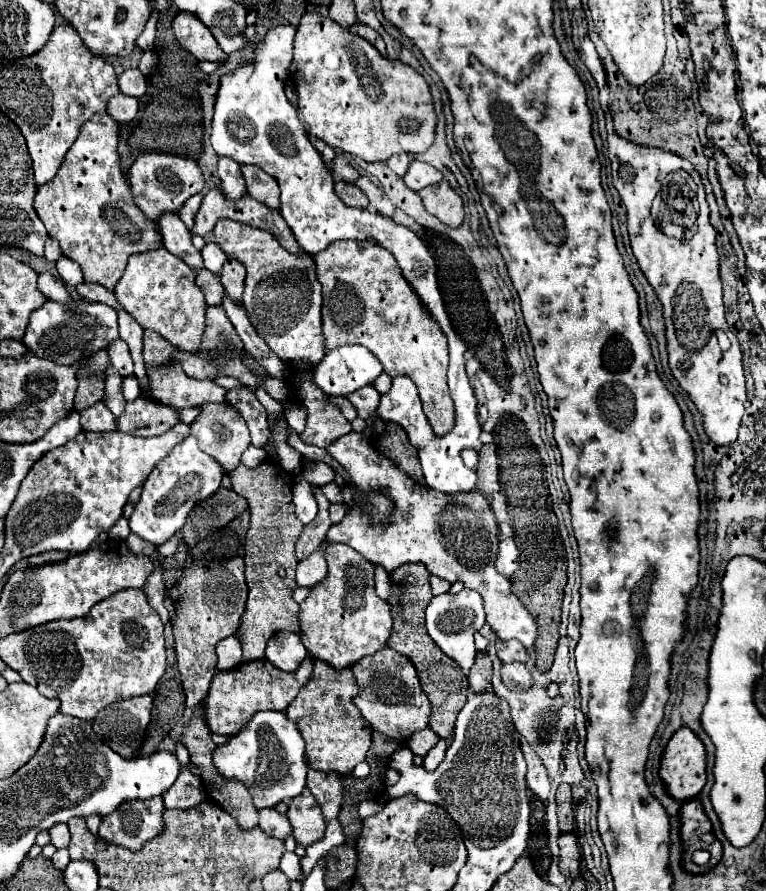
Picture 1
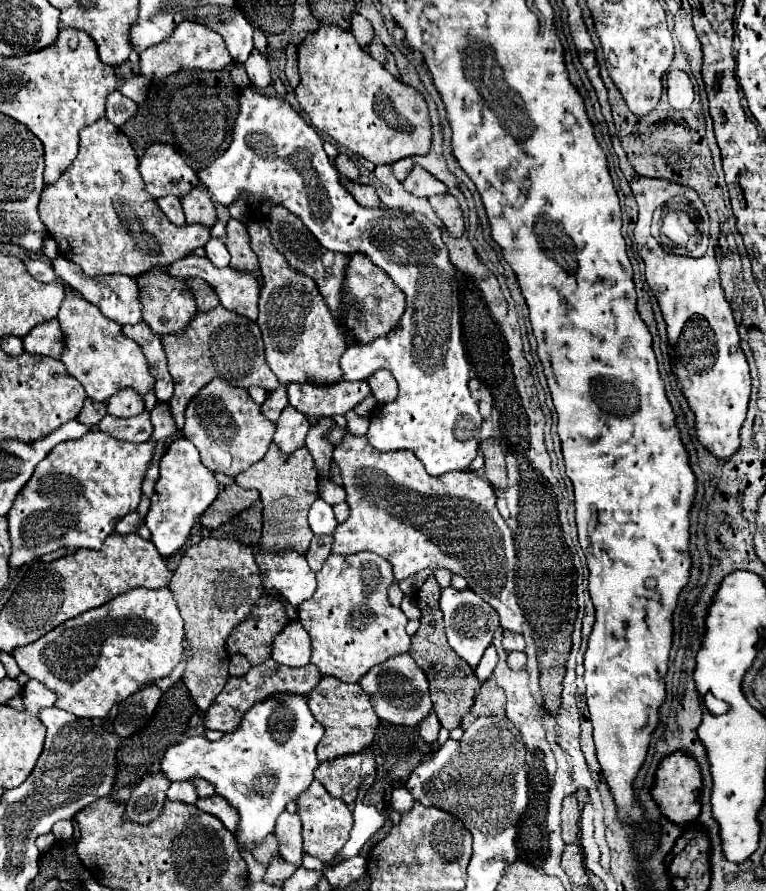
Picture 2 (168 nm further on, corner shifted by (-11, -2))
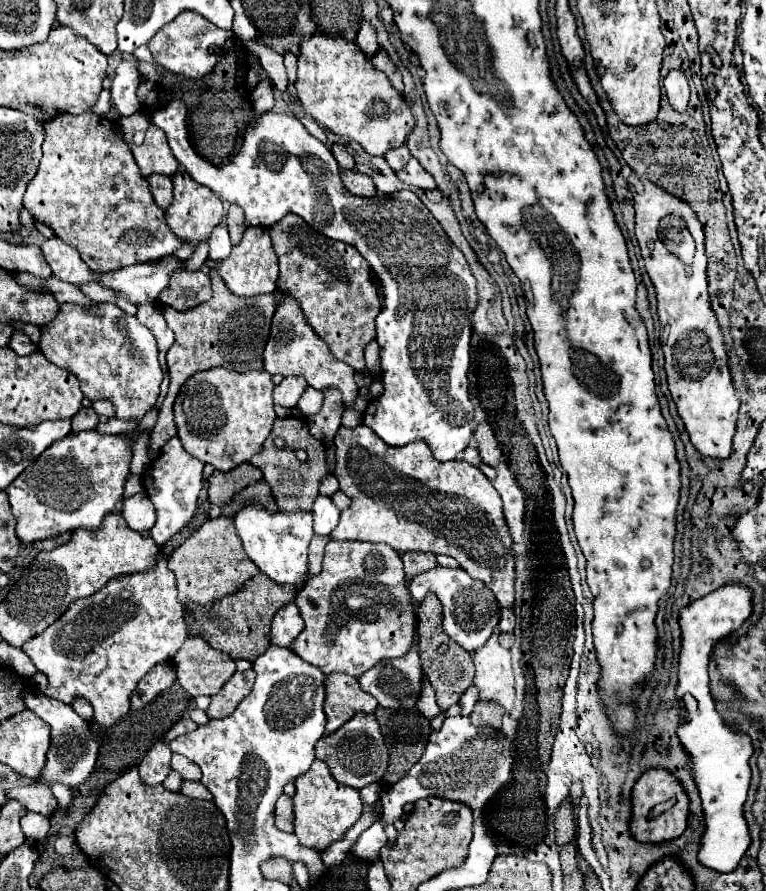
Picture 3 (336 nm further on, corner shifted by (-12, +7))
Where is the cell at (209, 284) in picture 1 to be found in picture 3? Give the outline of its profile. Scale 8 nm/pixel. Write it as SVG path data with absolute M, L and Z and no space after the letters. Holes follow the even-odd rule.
M179 270L169 276L169 286L157 296L157 304L161 302L163 306L171 306L179 312L189 310L201 302L207 302L211 298L211 280L209 274L197 270L197 272L187 272Z

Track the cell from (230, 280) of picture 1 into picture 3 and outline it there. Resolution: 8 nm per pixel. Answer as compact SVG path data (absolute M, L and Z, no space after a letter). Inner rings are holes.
M235 204L229 206L229 212L227 212L227 228L229 228L229 234L231 234L231 242L233 244L239 244L241 238L243 238L243 232L245 232L245 226L243 226L243 212L241 208L237 208Z

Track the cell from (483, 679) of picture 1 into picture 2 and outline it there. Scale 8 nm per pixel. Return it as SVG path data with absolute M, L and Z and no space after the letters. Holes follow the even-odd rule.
M486 679L476 693L476 701L474 701L474 707L470 709L470 713L474 717L500 715L500 713L504 713L504 705L506 705L504 691L496 685L496 681Z

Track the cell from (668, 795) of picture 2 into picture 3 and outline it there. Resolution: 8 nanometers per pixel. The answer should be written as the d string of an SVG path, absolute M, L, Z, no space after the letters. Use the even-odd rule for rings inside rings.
M647 770L641 774L641 778L633 786L633 794L631 794L629 832L633 838L637 838L641 842L651 842L651 844L657 844L663 840L675 840L687 828L687 814L689 814L689 800L673 774L669 774L667 770ZM669 800L673 800L673 806L651 818L651 810L657 804L669 802Z

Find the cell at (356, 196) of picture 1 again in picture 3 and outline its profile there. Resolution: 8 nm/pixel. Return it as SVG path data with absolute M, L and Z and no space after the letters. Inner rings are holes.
M341 170L341 180L351 194L367 196L367 198L377 194L377 188L373 186L373 180L367 174L361 174L355 170Z

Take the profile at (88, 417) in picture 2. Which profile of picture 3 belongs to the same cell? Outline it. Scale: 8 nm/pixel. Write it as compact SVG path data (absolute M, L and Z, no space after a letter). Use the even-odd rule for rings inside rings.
M87 408L79 410L71 418L71 432L81 432L81 430L93 430L97 426L97 416L87 416Z

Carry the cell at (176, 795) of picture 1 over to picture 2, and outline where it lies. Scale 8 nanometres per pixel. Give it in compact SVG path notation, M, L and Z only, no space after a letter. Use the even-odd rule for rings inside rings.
M172 783L170 789L166 791L168 799L170 801L180 801L180 803L196 803L200 797L198 797L198 791L192 783Z

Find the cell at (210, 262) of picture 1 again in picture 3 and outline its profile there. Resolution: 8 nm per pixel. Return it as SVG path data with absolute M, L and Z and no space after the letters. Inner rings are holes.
M219 224L215 226L215 230L211 232L211 238L209 238L209 258L219 262L219 260L225 260L229 254L231 254L231 238L229 238L229 232L227 232L227 226Z

